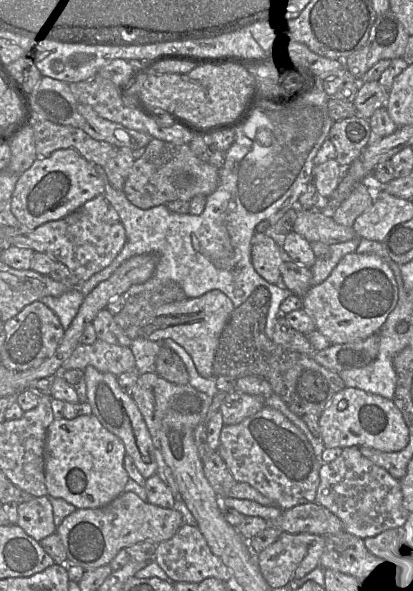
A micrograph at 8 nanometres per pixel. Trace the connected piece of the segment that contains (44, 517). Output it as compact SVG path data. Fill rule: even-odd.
M50 496L33 497L17 505L16 524L38 542L57 531L53 519L53 508L48 497Z

